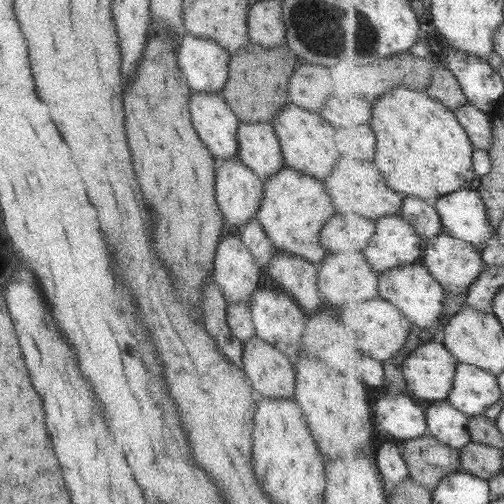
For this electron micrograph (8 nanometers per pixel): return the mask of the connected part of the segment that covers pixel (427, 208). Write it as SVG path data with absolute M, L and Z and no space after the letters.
M417 196L406 197L399 214L413 224L413 228L420 233L424 242L441 235L441 215L434 202Z

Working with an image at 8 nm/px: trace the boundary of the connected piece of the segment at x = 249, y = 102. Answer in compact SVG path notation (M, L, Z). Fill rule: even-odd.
M285 42L273 49L247 43L230 55L228 80L219 94L240 121L269 122L283 106L290 103L288 82L298 64L297 60L292 58Z

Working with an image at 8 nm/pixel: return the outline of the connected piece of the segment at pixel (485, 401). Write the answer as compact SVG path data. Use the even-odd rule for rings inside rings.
M459 363L448 402L469 417L483 414L502 398L498 376L477 365Z

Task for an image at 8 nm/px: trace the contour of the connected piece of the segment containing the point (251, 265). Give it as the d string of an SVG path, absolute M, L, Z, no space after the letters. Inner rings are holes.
M230 230L226 236L221 236L215 248L212 278L221 288L225 302L249 303L249 298L258 288L259 274L258 263L243 246L239 235Z

